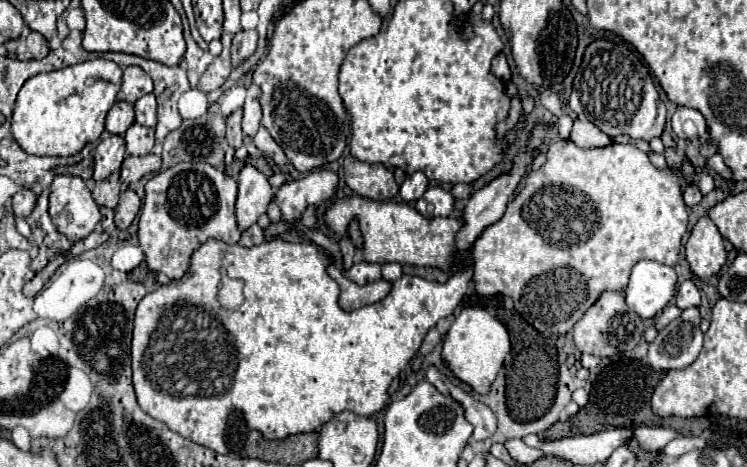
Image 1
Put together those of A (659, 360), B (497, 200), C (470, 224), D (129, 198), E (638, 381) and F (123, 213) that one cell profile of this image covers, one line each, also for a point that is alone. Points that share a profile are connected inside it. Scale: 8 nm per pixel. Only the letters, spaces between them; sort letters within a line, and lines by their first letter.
A
B C
D F
E

